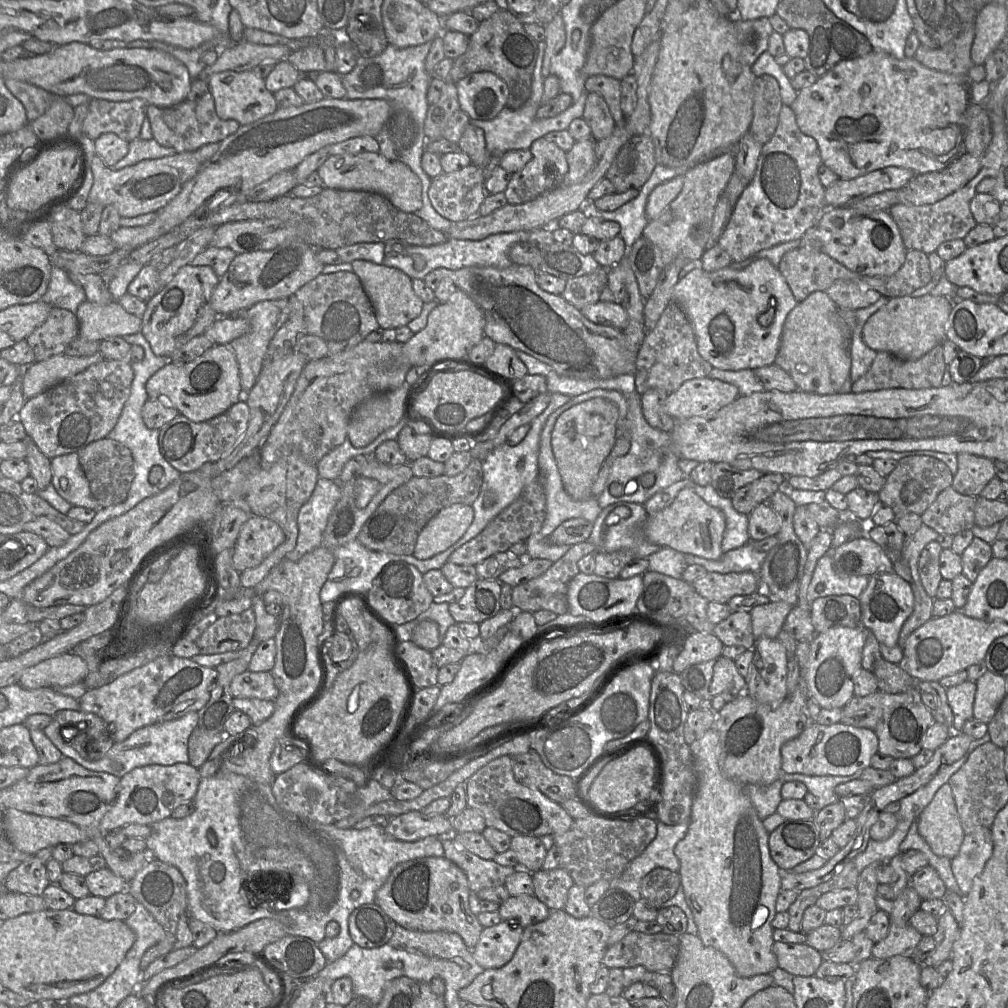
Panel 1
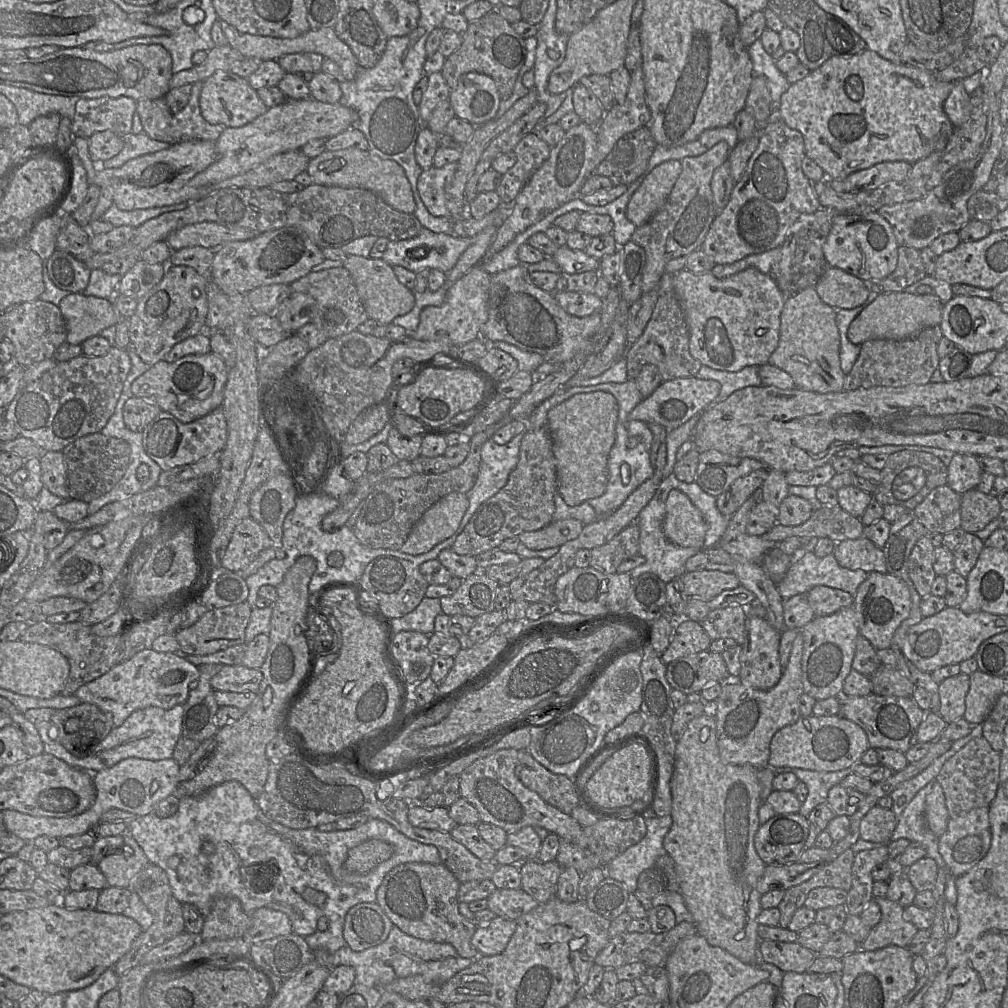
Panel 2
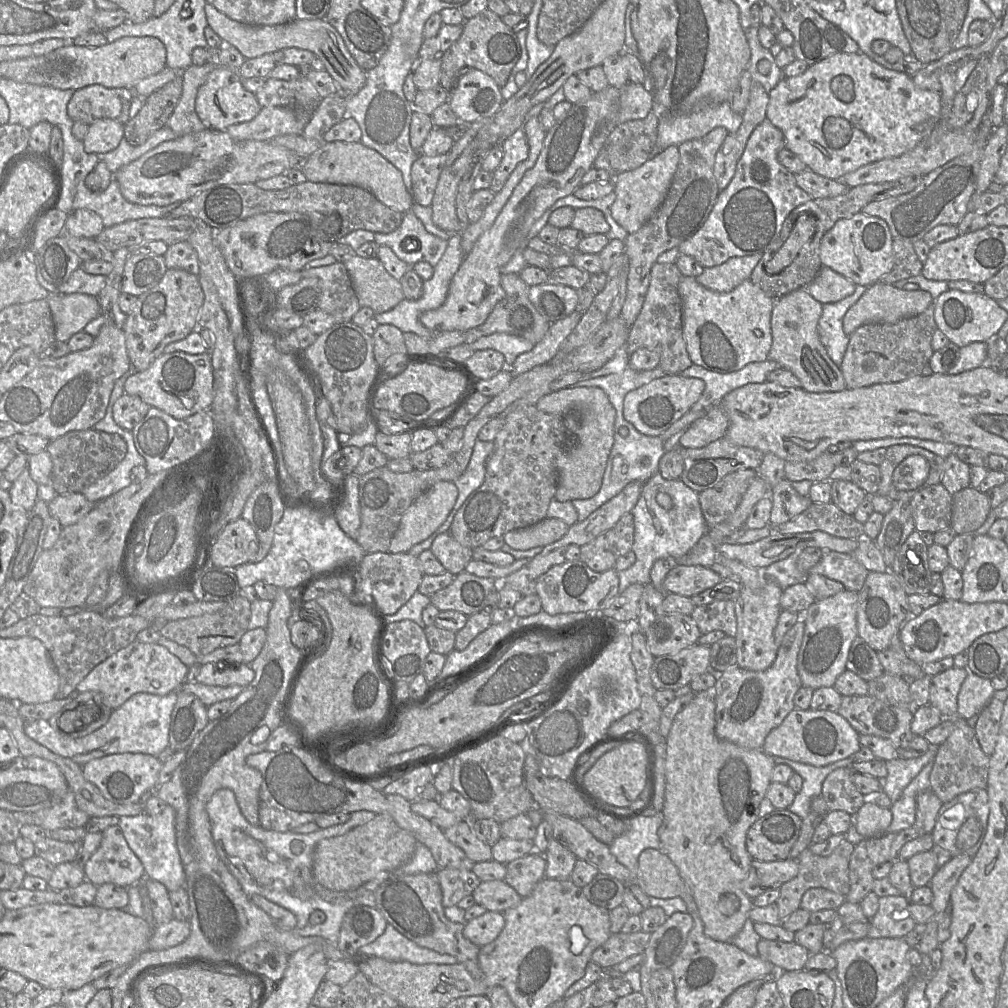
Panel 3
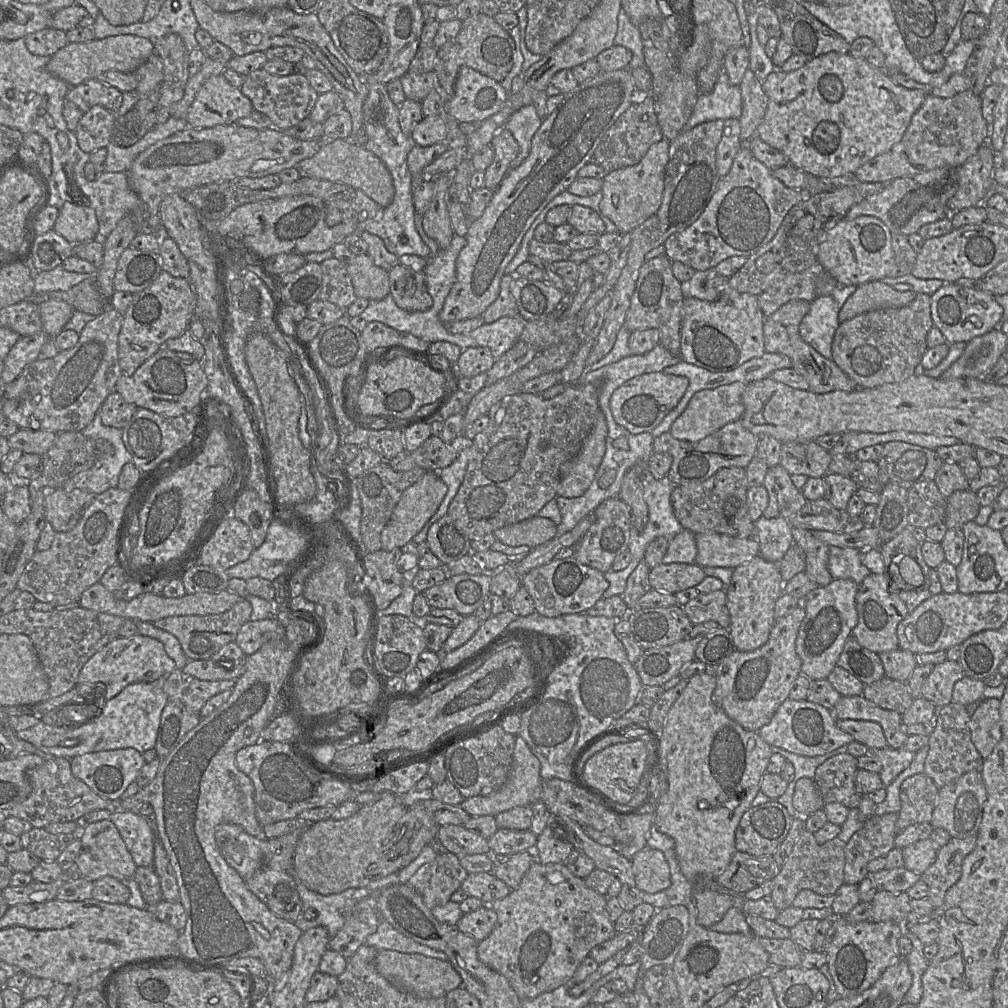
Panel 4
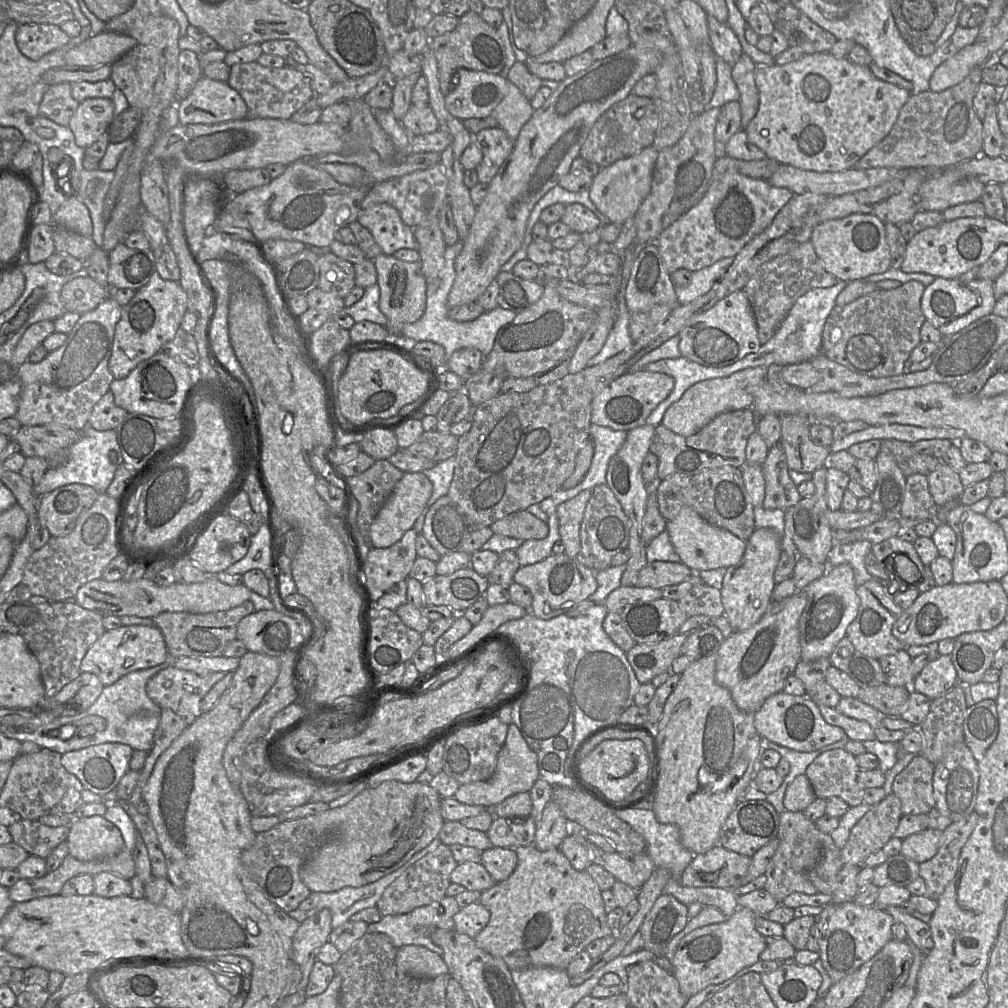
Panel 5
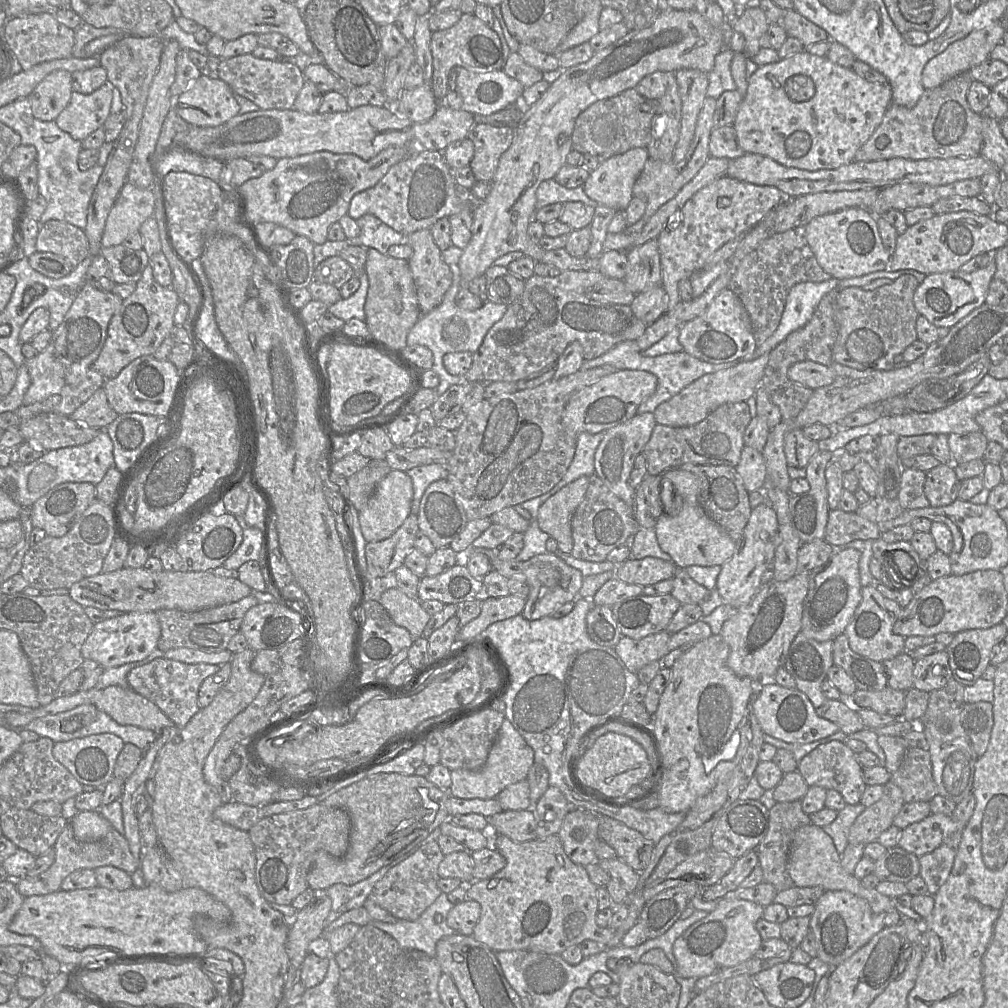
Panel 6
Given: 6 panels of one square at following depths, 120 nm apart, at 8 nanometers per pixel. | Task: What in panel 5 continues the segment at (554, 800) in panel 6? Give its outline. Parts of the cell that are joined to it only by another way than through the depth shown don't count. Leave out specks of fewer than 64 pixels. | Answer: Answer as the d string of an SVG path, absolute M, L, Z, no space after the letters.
M550 800L537 822L534 846L540 851L560 848L564 838L571 833L571 823L562 809Z

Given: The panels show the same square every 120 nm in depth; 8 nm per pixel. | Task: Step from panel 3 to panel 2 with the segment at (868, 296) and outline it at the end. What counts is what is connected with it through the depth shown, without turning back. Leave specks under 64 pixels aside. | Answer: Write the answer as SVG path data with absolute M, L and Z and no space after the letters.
M890 292L878 294L851 322L849 340L856 345L875 339L904 340L914 337L922 329L940 325L944 303L936 294Z

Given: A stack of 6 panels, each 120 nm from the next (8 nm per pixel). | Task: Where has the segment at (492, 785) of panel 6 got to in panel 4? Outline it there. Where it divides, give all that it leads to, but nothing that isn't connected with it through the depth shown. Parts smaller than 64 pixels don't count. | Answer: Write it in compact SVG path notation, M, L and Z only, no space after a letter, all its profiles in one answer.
M516 735L511 770L505 784L490 795L465 798L460 806L471 816L496 816L518 806L531 806L541 798L541 786L540 761L532 753L525 740L520 735Z

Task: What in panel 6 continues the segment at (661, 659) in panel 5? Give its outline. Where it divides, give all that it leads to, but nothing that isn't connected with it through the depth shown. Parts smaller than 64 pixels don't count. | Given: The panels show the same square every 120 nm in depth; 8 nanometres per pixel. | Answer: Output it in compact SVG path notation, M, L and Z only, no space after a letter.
M666 631L641 639L631 639L623 636L614 650L627 669L636 673L648 663L660 661L669 652L669 638L670 634Z

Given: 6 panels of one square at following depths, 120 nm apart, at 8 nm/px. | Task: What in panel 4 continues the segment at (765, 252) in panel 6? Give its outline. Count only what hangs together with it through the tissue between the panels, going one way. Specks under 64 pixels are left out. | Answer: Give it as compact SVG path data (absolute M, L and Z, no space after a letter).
M816 261L808 269L786 275L777 279L758 298L759 305L765 317L772 315L782 305L791 300L806 300L811 302L816 298L815 286L817 277L824 267Z

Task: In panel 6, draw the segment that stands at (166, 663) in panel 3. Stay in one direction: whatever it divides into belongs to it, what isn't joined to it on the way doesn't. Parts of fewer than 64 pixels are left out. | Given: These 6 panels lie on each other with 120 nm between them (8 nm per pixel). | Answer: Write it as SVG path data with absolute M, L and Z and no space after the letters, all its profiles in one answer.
M125 612L123 615L105 619L94 627L82 646L82 656L93 660L104 669L141 661L157 649L161 637L161 625L156 612Z

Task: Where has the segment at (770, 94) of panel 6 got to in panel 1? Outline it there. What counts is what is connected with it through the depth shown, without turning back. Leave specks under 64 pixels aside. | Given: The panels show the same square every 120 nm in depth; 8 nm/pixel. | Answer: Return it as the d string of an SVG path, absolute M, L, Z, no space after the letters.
M873 50L866 56L848 60L837 64L811 86L798 91L791 108L796 116L799 129L806 135L814 138L818 144L823 165L836 173L839 179L853 179L872 171L889 166L910 169L916 174L940 171L949 166L953 161L966 153L964 139L966 135L965 111L971 102L972 82L967 75L955 75L930 69L913 57L897 59L884 52Z

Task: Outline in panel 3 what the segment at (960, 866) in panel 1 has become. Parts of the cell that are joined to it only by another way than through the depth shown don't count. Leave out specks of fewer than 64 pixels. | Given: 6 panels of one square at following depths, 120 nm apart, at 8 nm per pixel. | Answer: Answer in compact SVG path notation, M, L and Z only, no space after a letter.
M985 789L962 793L943 803L932 831L934 844L948 850L951 856L967 855L973 858L985 837L989 817L989 796Z

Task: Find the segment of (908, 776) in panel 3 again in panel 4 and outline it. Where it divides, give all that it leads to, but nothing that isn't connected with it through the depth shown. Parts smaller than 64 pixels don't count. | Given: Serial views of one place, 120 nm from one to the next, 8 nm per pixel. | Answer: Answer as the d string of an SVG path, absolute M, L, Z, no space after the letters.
M868 748L868 755L878 758L882 763L882 770L879 773L884 786L890 785L898 775L911 764L916 753L905 748Z

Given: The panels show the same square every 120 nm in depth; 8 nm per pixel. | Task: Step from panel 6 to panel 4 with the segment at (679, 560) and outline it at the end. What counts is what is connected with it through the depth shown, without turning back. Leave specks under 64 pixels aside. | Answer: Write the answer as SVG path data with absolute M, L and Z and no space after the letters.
M718 533L695 534L697 556L695 563L701 567L726 567L735 569L760 554L754 538L736 538Z

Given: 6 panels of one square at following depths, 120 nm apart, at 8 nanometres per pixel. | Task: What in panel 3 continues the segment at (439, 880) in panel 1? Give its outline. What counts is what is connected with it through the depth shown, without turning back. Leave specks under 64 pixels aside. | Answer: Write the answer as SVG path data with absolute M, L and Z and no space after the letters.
M435 873L389 877L376 890L376 908L390 925L418 946L454 956L473 978L482 978L478 961L480 947L464 936L464 924L452 922L445 916L442 891Z

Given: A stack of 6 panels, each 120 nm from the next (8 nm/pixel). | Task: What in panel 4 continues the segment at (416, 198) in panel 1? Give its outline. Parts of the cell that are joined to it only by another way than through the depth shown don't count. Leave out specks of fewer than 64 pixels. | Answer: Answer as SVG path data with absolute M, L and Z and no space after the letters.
M349 139L326 140L312 157L300 161L296 168L301 176L343 183L364 192L382 208L389 206L395 196L391 174L385 164L364 146Z

